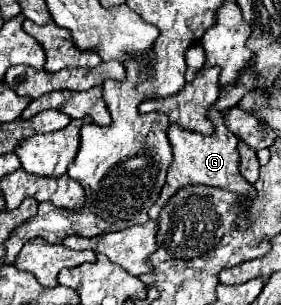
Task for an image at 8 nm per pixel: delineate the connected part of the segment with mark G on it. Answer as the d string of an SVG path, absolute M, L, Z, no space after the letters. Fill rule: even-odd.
M244 76L240 86L230 86L230 88L226 88L226 90L220 92L218 102L212 106L212 110L208 114L210 120L214 122L214 128L216 128L216 132L212 136L202 136L198 132L186 132L186 130L174 126L174 124L168 128L168 140L172 144L174 160L170 164L168 178L166 178L166 184L164 184L164 188L160 192L160 198L152 206L152 210L148 212L152 220L156 220L156 222L160 220L160 210L162 210L164 202L168 202L168 198L172 198L172 194L176 194L176 190L180 190L184 186L214 186L214 188L230 190L230 192L238 194L238 202L234 204L234 210L238 214L242 214L242 216L248 216L248 212L244 210L244 206L248 206L250 200L256 198L256 188L250 182L244 182L244 178L238 172L238 150L236 150L238 138L224 126L224 120L222 120L222 114L220 114L220 110L236 106L236 102L250 90L250 84L246 84L246 80L252 80L252 84L256 84L254 76L252 78Z

